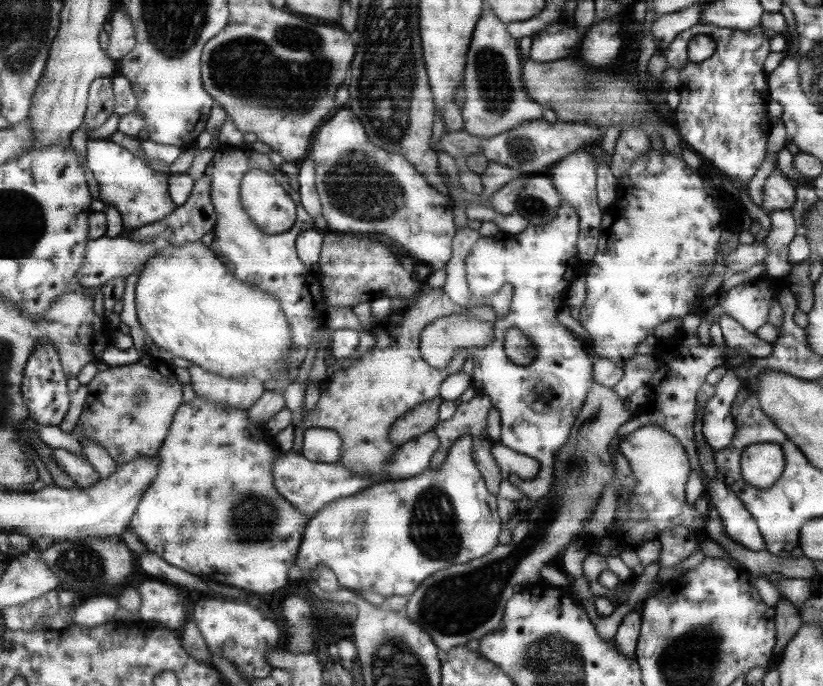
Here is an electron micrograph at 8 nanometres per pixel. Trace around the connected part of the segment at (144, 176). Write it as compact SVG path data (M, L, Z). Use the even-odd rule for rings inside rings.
M90 139L87 150L87 167L94 172L100 184L101 200L106 206L113 204L125 218L125 228L132 232L141 226L166 218L177 205L168 190L165 173L154 171L136 154L110 139Z

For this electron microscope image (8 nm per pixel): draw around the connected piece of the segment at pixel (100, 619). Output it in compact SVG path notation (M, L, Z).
M100 596L84 604L75 616L75 624L85 627L95 627L114 621L114 616L123 606L118 602L118 598L112 596Z

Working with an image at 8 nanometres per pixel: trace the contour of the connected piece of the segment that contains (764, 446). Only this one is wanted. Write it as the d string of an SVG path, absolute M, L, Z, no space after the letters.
M758 442L743 449L740 472L745 484L766 489L774 486L785 468L783 448L774 442Z

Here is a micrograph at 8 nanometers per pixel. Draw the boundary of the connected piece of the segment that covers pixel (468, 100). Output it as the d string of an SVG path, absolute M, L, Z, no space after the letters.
M485 7L483 17L476 24L475 34L472 36L471 47L468 48L468 64L464 67L463 94L465 96L465 105L462 108L463 130L472 136L485 138L488 140L501 132L516 127L524 121L534 121L536 118L542 118L542 106L538 106L536 101L528 97L524 89L524 78L522 78L522 60L518 52L518 42L510 38L506 24L494 16L492 9Z

